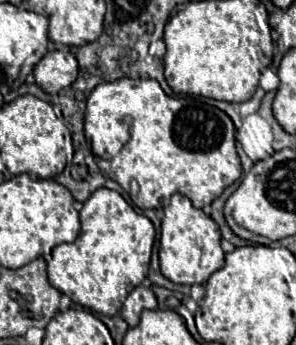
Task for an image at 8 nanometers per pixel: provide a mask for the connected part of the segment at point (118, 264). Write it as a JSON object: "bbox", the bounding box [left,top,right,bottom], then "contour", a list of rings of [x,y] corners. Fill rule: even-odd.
{"bbox":[47,188,155,316],"contour":[[[109,188],[93,192],[79,214],[81,234],[77,240],[53,248],[53,258],[47,263],[49,282],[75,304],[97,314],[115,316],[121,310],[125,296],[147,276],[155,228],[147,216],[137,214],[119,192]]]}

